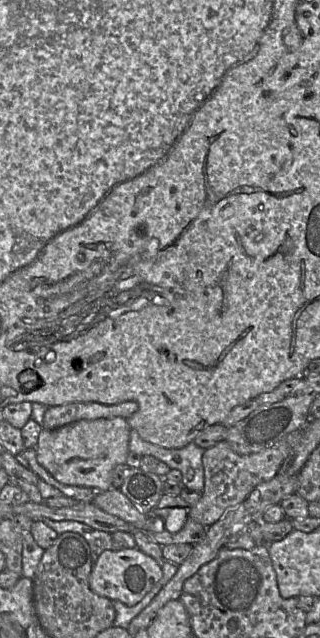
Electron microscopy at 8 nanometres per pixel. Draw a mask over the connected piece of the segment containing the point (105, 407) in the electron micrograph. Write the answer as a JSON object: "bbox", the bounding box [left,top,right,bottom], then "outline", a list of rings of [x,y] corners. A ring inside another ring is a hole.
{"bbox":[42,401,138,429],"outline":[[[124,401],[118,404],[99,402],[74,402],[47,408],[42,427],[57,429],[80,420],[96,420],[98,418],[129,418],[138,410],[135,401]]]}

